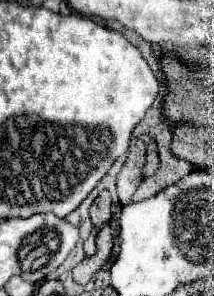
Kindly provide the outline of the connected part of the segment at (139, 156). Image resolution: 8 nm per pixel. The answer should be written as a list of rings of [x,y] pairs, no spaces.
[[[133,139],[129,147],[129,157],[117,179],[117,193],[121,205],[127,205],[131,201],[133,193],[143,181],[143,167],[145,167],[145,143],[141,139]]]

